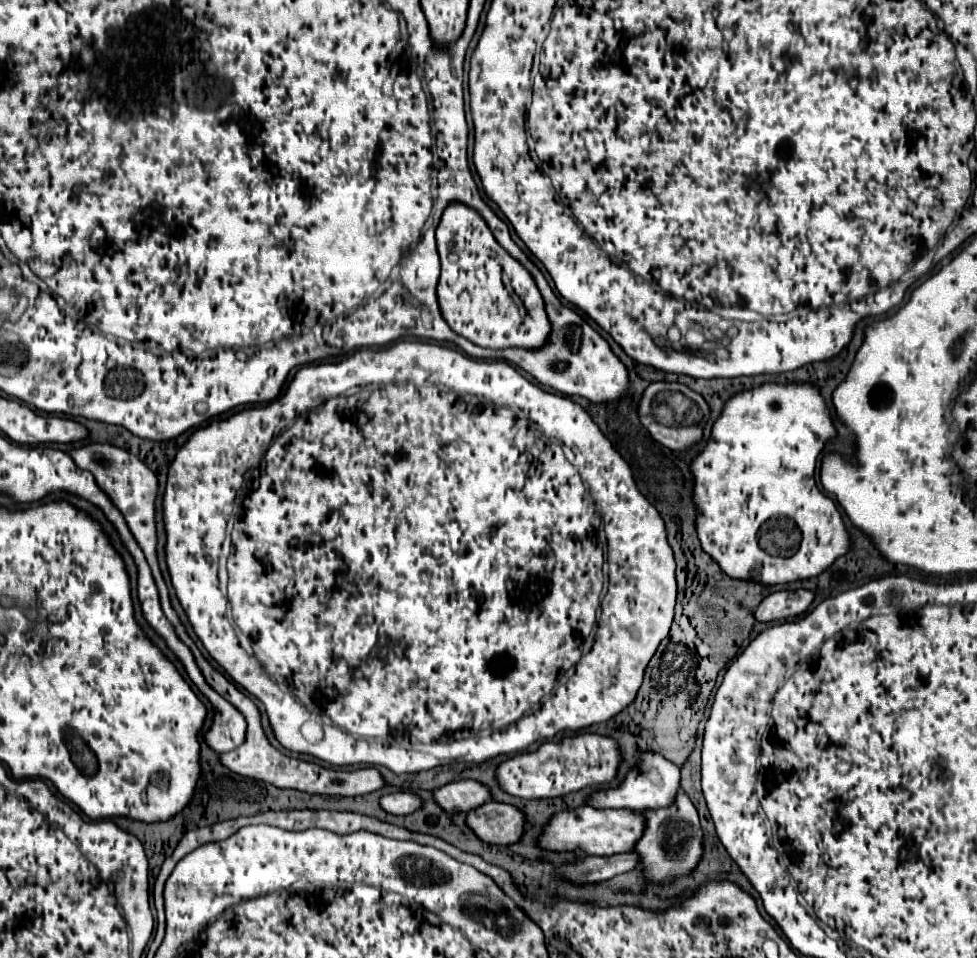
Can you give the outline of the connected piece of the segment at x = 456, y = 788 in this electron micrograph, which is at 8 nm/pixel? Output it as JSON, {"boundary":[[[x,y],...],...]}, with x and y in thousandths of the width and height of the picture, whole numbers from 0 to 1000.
{"boundary":[[[474,813],[453,819],[445,826],[445,836],[458,847],[458,849],[478,849],[496,836],[503,836],[503,826],[498,819]]]}

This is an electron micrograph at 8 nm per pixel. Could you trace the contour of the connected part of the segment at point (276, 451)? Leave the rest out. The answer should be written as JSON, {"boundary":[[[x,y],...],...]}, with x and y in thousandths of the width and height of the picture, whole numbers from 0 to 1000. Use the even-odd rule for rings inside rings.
{"boundary":[[[410,355],[398,364],[367,364],[347,379],[308,383],[292,410],[281,419],[265,425],[251,425],[236,435],[216,439],[212,446],[202,448],[181,471],[173,487],[167,529],[175,609],[214,684],[238,707],[241,713],[267,730],[279,765],[292,782],[316,786],[345,801],[376,796],[398,801],[404,807],[427,807],[462,794],[492,796],[509,788],[531,786],[552,771],[566,771],[574,763],[593,763],[607,755],[617,755],[650,730],[658,711],[658,700],[677,667],[683,665],[689,648],[693,621],[691,586],[689,573],[683,567],[679,542],[654,515],[646,487],[627,469],[623,458],[597,425],[580,414],[566,412],[541,400],[517,377],[482,374],[464,362],[449,362],[438,356]],[[243,517],[247,529],[241,538],[236,558],[238,571],[232,584],[234,608],[230,623],[226,621],[222,604],[224,575],[230,563],[232,540],[236,538]],[[618,580],[623,586],[623,617],[615,627],[615,642],[605,680],[595,684],[593,675],[603,665],[611,646],[609,642],[618,608]],[[347,657],[355,659],[355,663],[349,665]],[[341,669],[343,677],[337,680],[337,671]],[[586,694],[589,700],[582,711],[572,715],[566,728],[562,728],[572,705],[580,703]],[[322,744],[331,748],[331,771],[327,776],[316,776],[308,767],[308,757],[320,751]]]}

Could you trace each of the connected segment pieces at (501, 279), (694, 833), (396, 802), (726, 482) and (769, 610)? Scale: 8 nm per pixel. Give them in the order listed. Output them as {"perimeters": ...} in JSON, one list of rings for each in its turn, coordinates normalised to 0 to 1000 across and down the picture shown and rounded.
{"perimeters":[[[[462,210],[451,224],[445,245],[451,268],[451,289],[447,297],[449,323],[468,350],[503,364],[554,364],[560,360],[564,335],[548,291],[507,252],[486,218],[472,210]]],[[[697,826],[691,834],[691,840],[658,847],[658,853],[662,855],[662,863],[660,863],[660,872],[650,882],[650,888],[656,892],[660,913],[668,920],[679,920],[683,915],[693,915],[709,909],[720,890],[718,888],[720,867],[715,861],[713,844],[705,836],[705,832]]],[[[400,828],[390,832],[390,842],[402,851],[419,851],[433,842],[433,834],[425,828]]],[[[783,400],[771,408],[763,408],[756,412],[750,412],[742,425],[738,435],[732,439],[730,444],[730,452],[726,462],[722,465],[722,469],[718,471],[718,475],[713,475],[707,483],[707,492],[711,496],[711,525],[715,531],[713,538],[713,556],[715,556],[715,565],[718,571],[736,588],[736,592],[752,604],[773,604],[777,609],[783,611],[795,611],[795,609],[810,609],[816,604],[826,604],[826,602],[834,602],[840,596],[844,596],[859,579],[867,577],[869,573],[869,558],[865,554],[863,542],[857,533],[857,529],[851,525],[851,519],[842,517],[836,508],[834,508],[834,479],[836,475],[842,471],[842,465],[849,456],[855,454],[855,446],[851,442],[849,429],[842,421],[842,414],[838,412],[836,404],[832,402],[795,402],[795,400]]],[[[828,615],[789,619],[779,627],[779,632],[773,638],[773,644],[775,648],[783,648],[783,650],[816,644],[828,636],[832,625],[834,625],[834,619]]]]}

